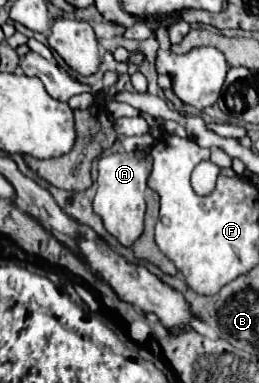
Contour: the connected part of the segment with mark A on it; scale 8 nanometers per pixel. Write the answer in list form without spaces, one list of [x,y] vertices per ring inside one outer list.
[[[143,150],[139,152],[117,152],[111,156],[99,158],[99,178],[97,178],[97,194],[93,200],[93,210],[101,216],[107,232],[115,236],[123,246],[133,246],[133,242],[143,232],[143,216],[145,216],[145,188],[147,176],[151,172],[151,156]]]

